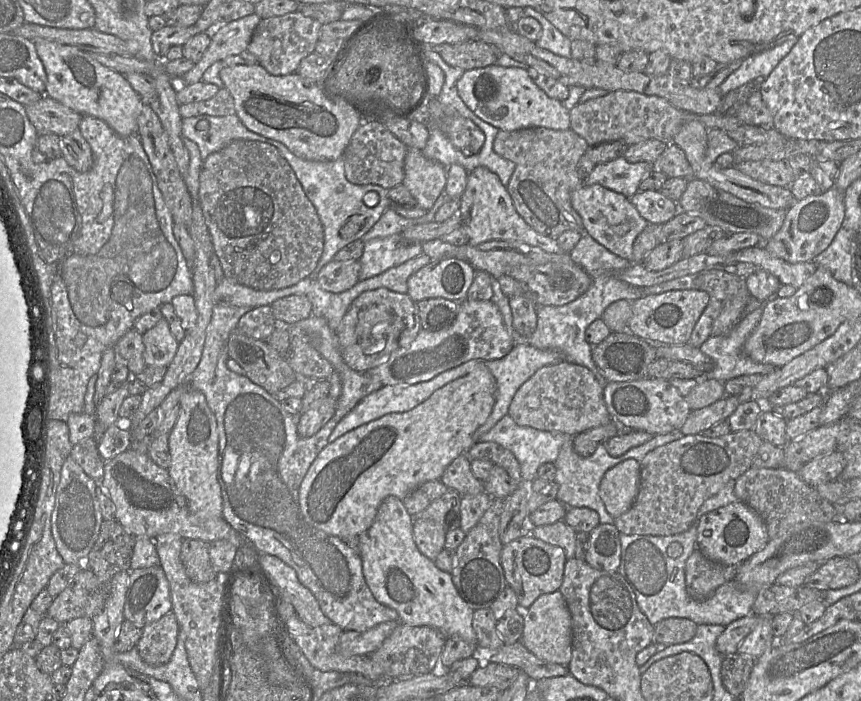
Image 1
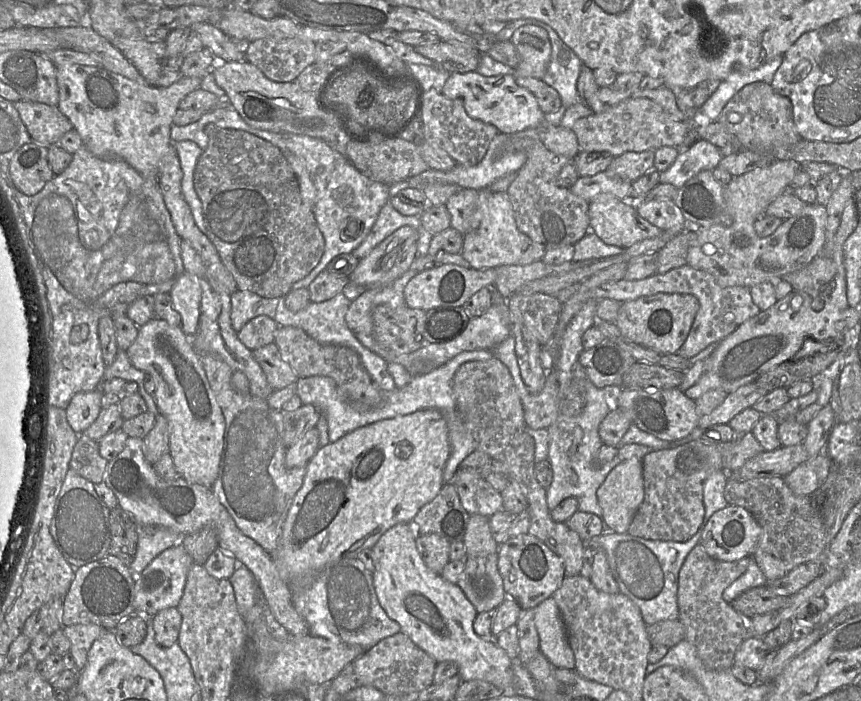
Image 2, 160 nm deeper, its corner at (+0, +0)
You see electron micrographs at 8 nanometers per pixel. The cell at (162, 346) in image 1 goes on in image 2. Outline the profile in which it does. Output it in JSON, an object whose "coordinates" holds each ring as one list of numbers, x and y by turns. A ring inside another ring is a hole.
{"coordinates":[[154,317,138,328,137,337,126,353,135,368,152,374,155,379,154,396,160,413,168,421,170,454,178,475,188,482,211,487,218,476,224,443,225,417,209,384,201,358,192,344,192,338,184,333,181,326,172,326,166,320]]}

